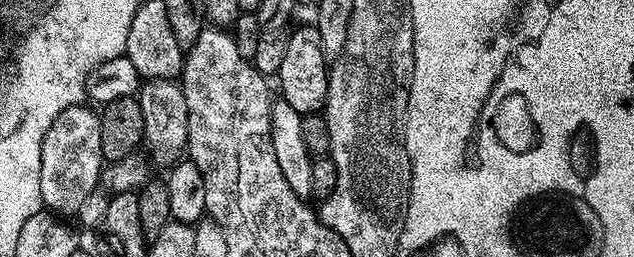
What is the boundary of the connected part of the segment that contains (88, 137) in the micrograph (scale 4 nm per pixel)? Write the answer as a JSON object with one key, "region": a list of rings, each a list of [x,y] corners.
{"region":[[[80,105],[63,111],[55,119],[41,147],[41,197],[48,212],[75,217],[85,199],[96,194],[105,160],[101,153],[101,125],[98,114]]]}

